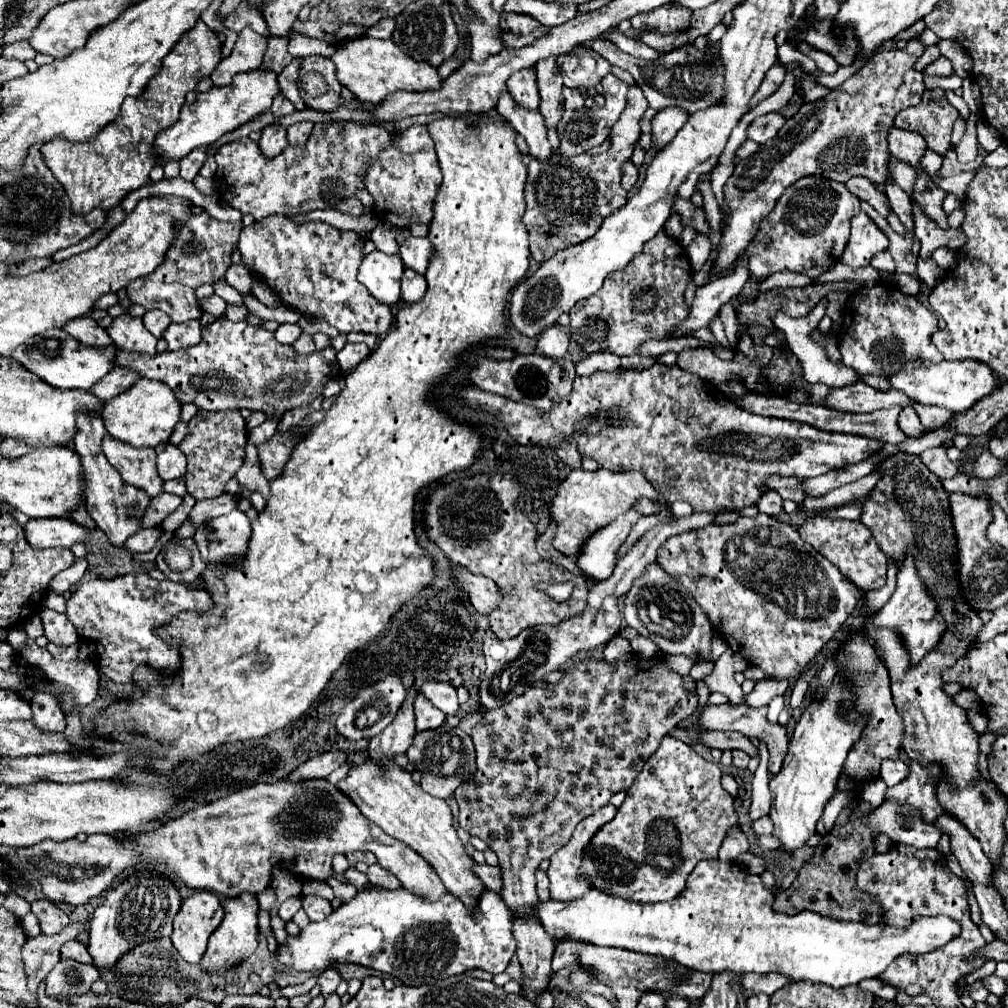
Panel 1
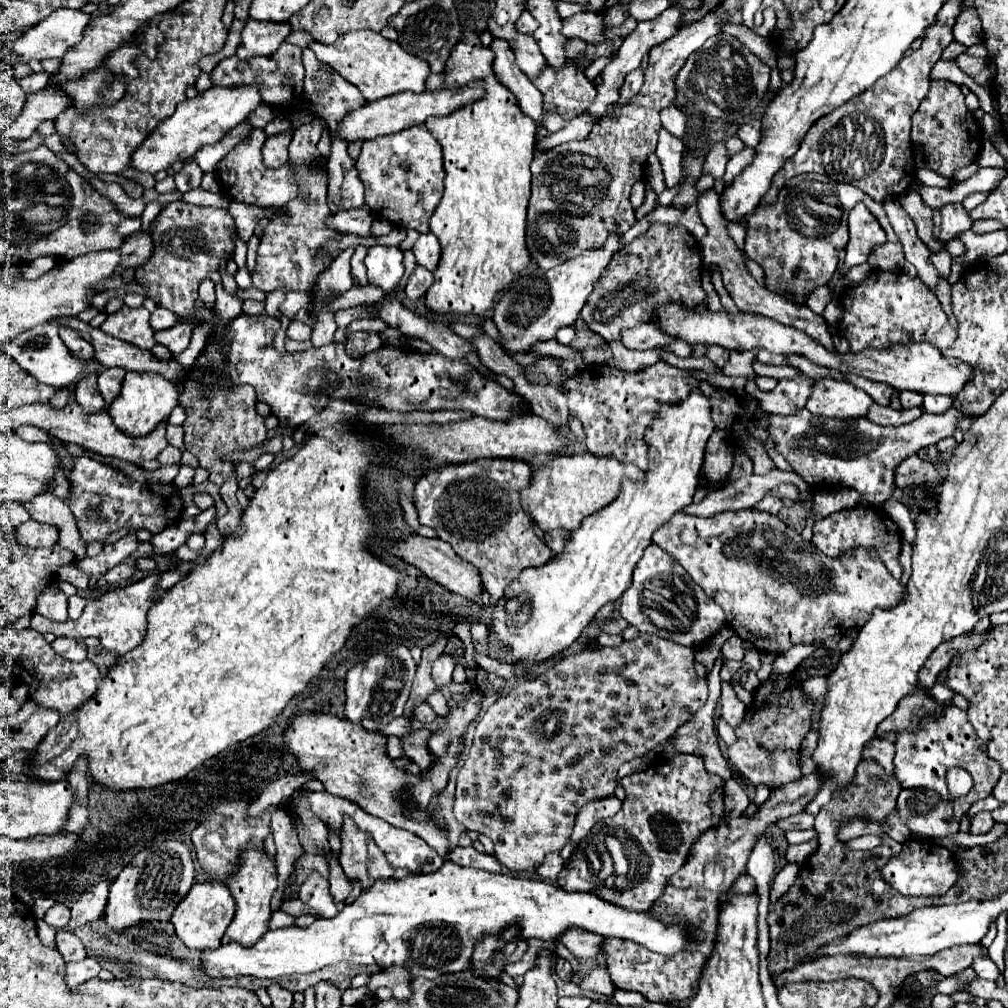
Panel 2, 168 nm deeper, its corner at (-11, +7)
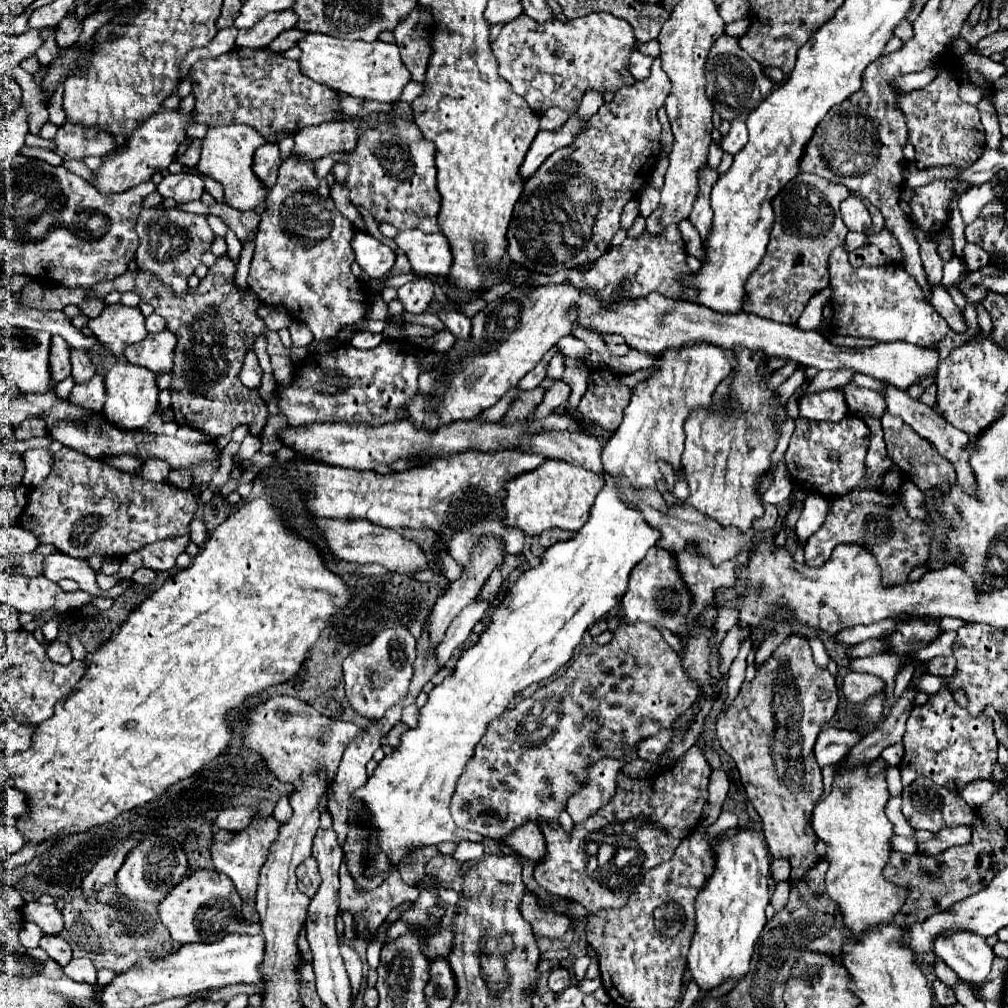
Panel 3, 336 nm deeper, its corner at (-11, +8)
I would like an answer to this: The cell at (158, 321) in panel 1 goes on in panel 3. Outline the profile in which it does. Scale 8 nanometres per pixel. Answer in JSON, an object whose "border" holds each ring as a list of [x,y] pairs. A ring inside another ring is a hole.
{"border":[[[153,313],[153,315],[149,315],[147,317],[147,331],[149,333],[159,333],[159,331],[163,331],[165,329],[165,319],[161,317],[161,315],[157,315],[157,313]]]}

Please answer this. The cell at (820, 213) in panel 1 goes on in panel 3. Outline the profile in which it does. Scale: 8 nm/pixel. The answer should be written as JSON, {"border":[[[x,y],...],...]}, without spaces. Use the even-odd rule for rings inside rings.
{"border":[[[811,173],[797,175],[775,195],[771,201],[775,211],[771,241],[763,261],[747,279],[745,291],[749,299],[743,309],[779,323],[797,323],[807,301],[829,283],[829,255],[845,243],[845,235],[849,233],[839,209],[841,201],[849,195],[851,191],[845,185]]]}

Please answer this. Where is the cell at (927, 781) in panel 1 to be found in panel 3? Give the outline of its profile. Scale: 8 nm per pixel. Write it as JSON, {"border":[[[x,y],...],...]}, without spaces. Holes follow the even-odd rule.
{"border":[[[941,689],[935,695],[929,695],[929,701],[925,705],[915,705],[911,711],[911,717],[907,719],[907,731],[903,735],[905,755],[899,763],[901,781],[903,785],[911,785],[917,777],[929,777],[937,785],[947,787],[949,791],[961,791],[969,783],[977,779],[993,779],[993,765],[997,763],[997,737],[993,731],[993,723],[989,717],[971,717],[967,709],[959,707],[951,695],[949,689]]]}

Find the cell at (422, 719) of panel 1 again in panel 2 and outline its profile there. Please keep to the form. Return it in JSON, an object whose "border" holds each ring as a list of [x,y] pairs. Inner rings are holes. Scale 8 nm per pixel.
{"border":[[[425,702],[425,704],[419,704],[417,708],[415,708],[415,720],[419,720],[419,722],[423,722],[423,724],[433,724],[435,720],[437,720],[437,714],[431,710],[431,706]]]}

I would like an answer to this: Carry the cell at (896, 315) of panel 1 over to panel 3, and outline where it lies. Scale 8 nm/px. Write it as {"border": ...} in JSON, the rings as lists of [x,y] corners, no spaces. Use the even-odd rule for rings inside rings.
{"border":[[[839,247],[835,249],[835,253],[831,253],[831,287],[831,329],[839,335],[931,345],[943,341],[951,331],[947,327],[947,321],[927,303],[923,289],[911,275],[905,273],[901,263],[853,269],[845,249]]]}

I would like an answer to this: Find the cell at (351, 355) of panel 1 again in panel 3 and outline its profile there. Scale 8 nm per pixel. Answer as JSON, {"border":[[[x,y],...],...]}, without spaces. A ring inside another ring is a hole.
{"border":[[[359,331],[353,335],[351,345],[357,349],[373,349],[383,341],[383,337],[379,333],[369,333],[369,331]]]}

